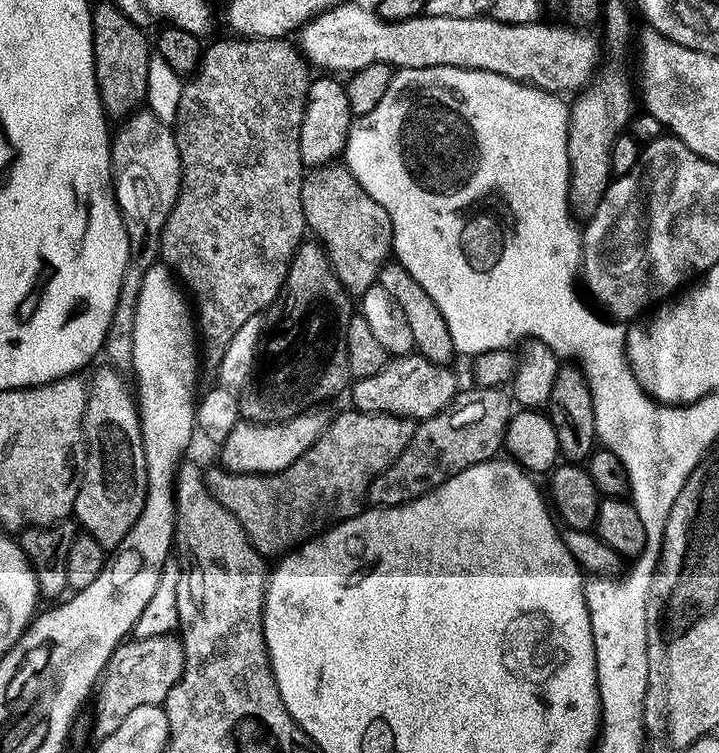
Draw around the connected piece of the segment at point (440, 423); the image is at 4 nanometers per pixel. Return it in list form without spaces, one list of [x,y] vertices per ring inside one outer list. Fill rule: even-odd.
[[[503,387],[479,388],[474,392],[461,391],[456,399],[442,409],[438,414],[434,414],[429,420],[421,420],[416,425],[414,438],[402,450],[402,454],[394,461],[390,467],[374,482],[370,482],[368,487],[367,503],[378,508],[393,508],[399,504],[410,502],[414,498],[424,496],[430,490],[442,486],[454,474],[462,474],[475,464],[481,464],[493,459],[497,455],[496,451],[504,448],[504,431],[508,428],[508,421],[514,415],[514,401]]]

